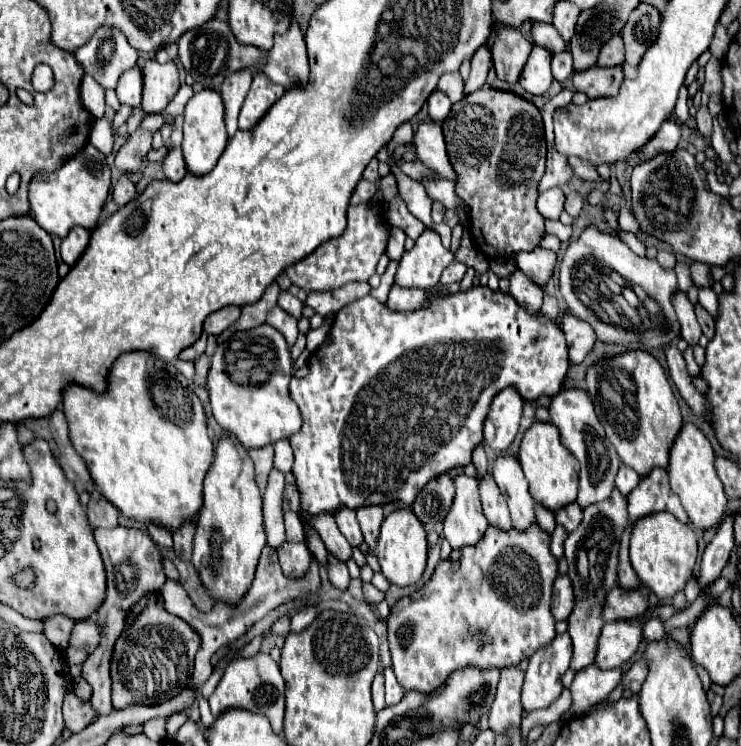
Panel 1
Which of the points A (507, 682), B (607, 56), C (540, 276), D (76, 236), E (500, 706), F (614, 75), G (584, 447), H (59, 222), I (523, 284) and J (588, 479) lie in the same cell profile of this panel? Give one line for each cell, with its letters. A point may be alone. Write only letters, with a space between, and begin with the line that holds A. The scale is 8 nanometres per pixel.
A E
B
C
D
F
G J
H
I

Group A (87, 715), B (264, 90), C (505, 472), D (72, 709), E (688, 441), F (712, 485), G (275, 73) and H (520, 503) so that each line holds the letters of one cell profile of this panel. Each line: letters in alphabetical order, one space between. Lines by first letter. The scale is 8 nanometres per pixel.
A D
B
C H
E F
G

